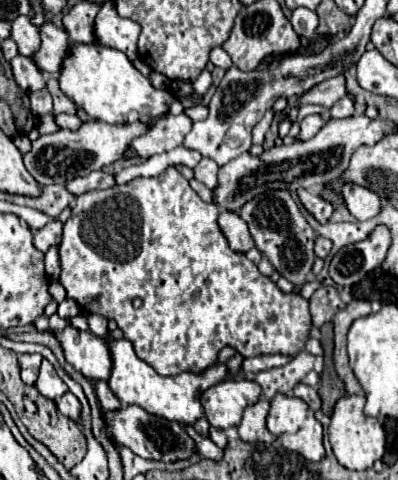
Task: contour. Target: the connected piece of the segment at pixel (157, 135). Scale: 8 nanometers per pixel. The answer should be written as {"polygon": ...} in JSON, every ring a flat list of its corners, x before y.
{"polygon":[[166,113,166,115,158,117,156,123,150,125,144,135,136,137,132,141,132,145,124,151,122,157,124,159,130,159,130,157,148,159,156,153,170,151,170,149,182,145,184,137,188,135,190,129,192,129,192,119,186,113,180,113,180,115]]}

